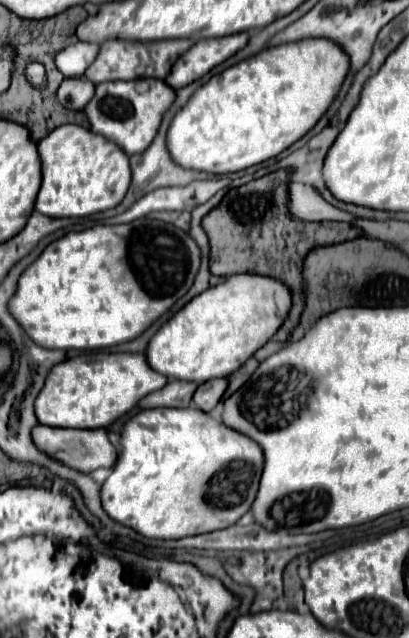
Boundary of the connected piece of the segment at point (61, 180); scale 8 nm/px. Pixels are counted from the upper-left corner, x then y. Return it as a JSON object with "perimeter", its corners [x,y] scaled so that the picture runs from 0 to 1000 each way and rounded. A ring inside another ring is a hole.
{"perimeter":[[[147,196],[93,224],[103,290],[83,328],[117,340],[210,340],[284,324],[318,290],[313,243],[196,196]]]}

